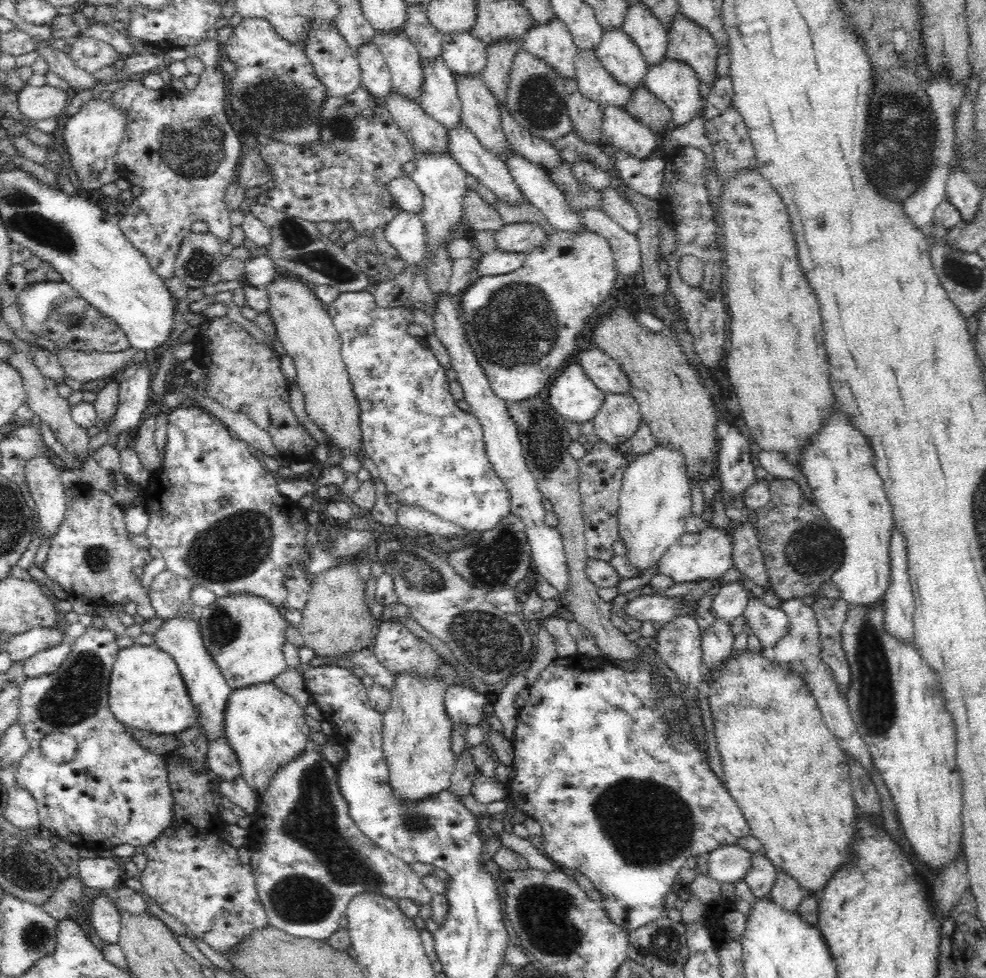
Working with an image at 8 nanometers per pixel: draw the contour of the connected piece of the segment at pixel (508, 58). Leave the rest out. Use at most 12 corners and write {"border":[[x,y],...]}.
{"border":[[517,40],[487,47],[482,78],[497,101],[506,103],[506,88]]}

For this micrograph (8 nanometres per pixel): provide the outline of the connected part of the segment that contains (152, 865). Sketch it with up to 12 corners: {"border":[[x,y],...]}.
{"border":[[165,760],[172,822],[144,891],[225,956],[268,925],[221,780]]}

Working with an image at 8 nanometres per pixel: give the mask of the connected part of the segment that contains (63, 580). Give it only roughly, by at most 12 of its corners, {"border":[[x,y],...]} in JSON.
{"border":[[80,481],[43,572],[68,595],[156,617],[125,511]]}

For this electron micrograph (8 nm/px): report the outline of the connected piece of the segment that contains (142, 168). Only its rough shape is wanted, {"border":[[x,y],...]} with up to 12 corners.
{"border":[[217,40],[189,93],[126,80],[120,229],[176,276],[192,223],[220,243],[245,149]]}

